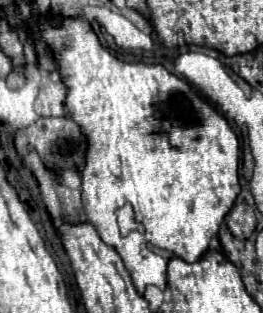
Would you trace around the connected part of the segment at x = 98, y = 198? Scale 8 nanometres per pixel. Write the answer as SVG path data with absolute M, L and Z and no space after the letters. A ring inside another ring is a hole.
M50 17L48 23L44 23L40 27L40 33L42 33L42 39L56 51L56 59L58 59L58 67L62 73L68 75L66 79L66 87L68 87L68 97L66 97L66 107L72 115L72 119L82 127L82 131L86 133L88 137L88 153L86 153L86 167L82 171L82 203L84 203L84 211L88 215L88 221L96 227L100 239L114 247L118 251L118 255L122 257L130 277L132 277L132 283L136 287L136 291L140 295L144 295L146 287L148 285L156 285L160 289L166 287L168 283L168 275L166 275L166 267L168 267L168 261L172 257L180 257L184 259L186 263L196 263L198 259L202 259L202 255L208 251L208 245L210 245L210 239L218 235L218 229L226 217L226 213L232 209L234 201L236 201L240 191L239 183L239 164L241 160L241 148L236 139L236 133L232 131L232 127L228 125L228 121L224 119L224 115L212 107L212 103L208 99L204 99L200 93L192 91L194 87L190 87L190 83L186 83L184 79L168 73L162 65L146 65L146 63L122 63L118 61L112 53L108 53L96 33L92 31L90 23L86 19L66 19L66 21L56 21L54 17ZM124 203L130 203L136 211L134 219L138 223L144 225L144 233L138 233L138 231L132 231L128 233L126 237L120 235L118 231L118 225L114 223L114 213L124 205Z

